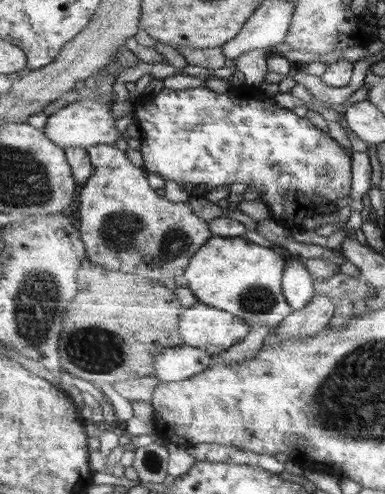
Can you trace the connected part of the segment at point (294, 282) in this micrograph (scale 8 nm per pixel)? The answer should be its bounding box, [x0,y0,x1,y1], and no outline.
[282,256,317,311]

